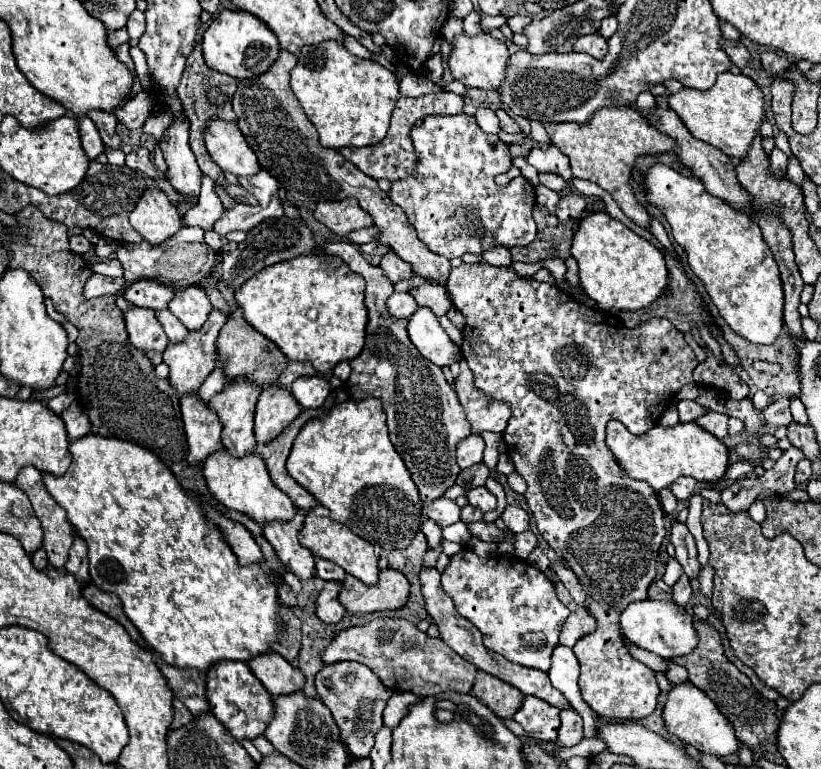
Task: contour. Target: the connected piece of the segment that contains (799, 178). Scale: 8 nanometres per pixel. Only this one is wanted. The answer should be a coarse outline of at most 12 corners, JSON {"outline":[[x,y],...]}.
{"outline":[[789,155],[787,175],[797,185],[805,179],[799,161]]}

